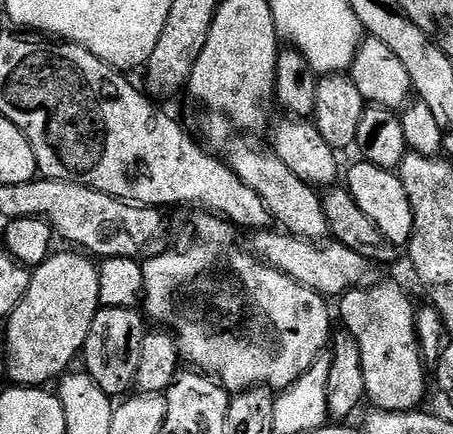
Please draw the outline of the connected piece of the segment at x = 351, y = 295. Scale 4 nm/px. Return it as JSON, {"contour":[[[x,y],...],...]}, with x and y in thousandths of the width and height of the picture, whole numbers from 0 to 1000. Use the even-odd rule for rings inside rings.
{"contour":[[[841,650],[834,659],[826,654],[808,654],[770,668],[757,680],[751,680],[748,696],[753,696],[753,733],[762,740],[759,758],[788,776],[788,790],[792,793],[792,811],[797,813],[797,836],[801,839],[801,885],[806,887],[806,912],[812,924],[821,929],[830,942],[852,945],[854,949],[898,949],[901,945],[923,942],[932,933],[929,924],[938,917],[938,850],[943,850],[943,836],[936,825],[929,823],[929,795],[921,788],[921,758],[916,756],[916,703],[874,659],[868,650]]]}

